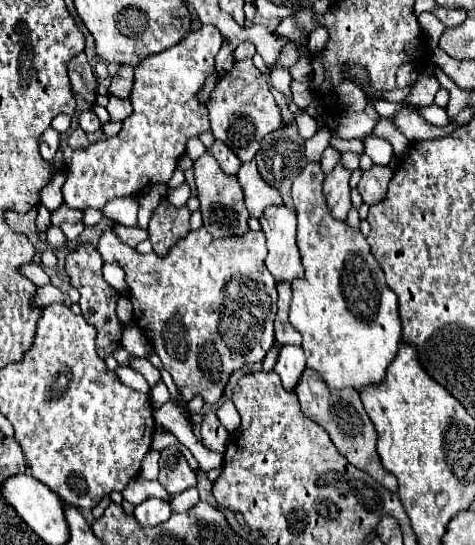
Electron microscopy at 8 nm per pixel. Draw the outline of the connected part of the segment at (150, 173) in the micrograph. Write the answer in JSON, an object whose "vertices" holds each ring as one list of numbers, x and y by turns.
{"vertices":[[202,24,200,30,190,32,186,38,182,38,176,46,148,56,146,62,140,62,134,68,134,88,130,92,130,102,134,108,134,114,122,122,122,132,116,138,106,138,100,142,90,144,88,148,78,148,72,154,72,164,68,168,66,184,62,186,64,202,70,208,86,210,86,208,102,208,112,198,118,196,132,196,142,192,150,184,168,182,178,158,186,150,188,138,204,132,210,128,208,122,208,110,204,104,196,100,196,92,202,90,204,80,210,72,214,72,214,56,218,54,222,46,222,34,212,24]]}

